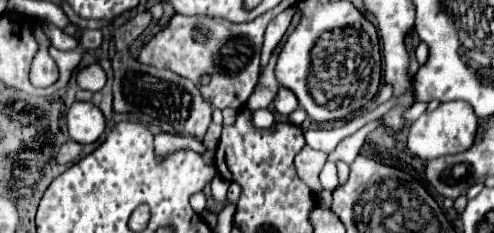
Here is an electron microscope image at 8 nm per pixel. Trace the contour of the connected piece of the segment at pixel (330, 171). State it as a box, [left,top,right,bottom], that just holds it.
[319,162,339,192]

